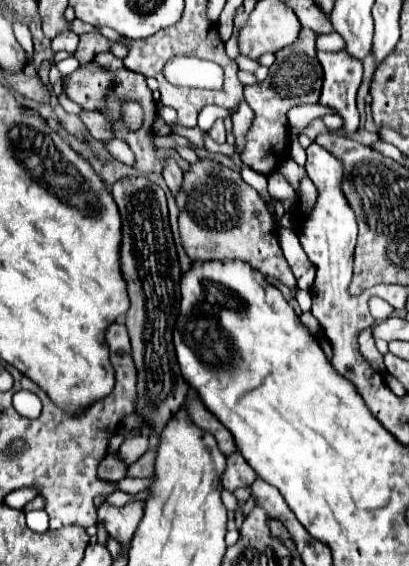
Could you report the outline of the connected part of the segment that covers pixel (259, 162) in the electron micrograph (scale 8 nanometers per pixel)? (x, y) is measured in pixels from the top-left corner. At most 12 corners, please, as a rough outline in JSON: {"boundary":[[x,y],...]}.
{"boundary":[[303,28],[291,56],[245,86],[255,112],[241,160],[271,174],[289,148],[285,112],[315,104],[323,68],[315,32]]}

